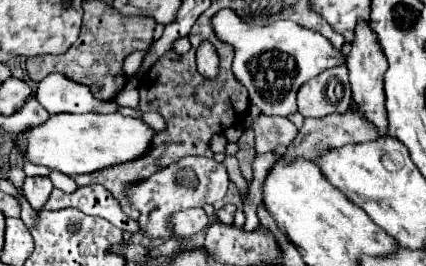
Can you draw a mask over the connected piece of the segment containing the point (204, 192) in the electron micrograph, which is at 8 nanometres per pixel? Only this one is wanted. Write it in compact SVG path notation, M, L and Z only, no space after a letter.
M186 157L180 163L172 163L170 167L158 169L156 175L150 175L146 179L126 183L124 195L128 203L140 211L140 233L150 239L174 239L182 249L192 247L192 239L182 239L176 235L176 231L170 227L170 219L174 213L188 209L188 207L204 207L208 203L220 201L226 195L228 189L228 173L222 163L206 157Z

